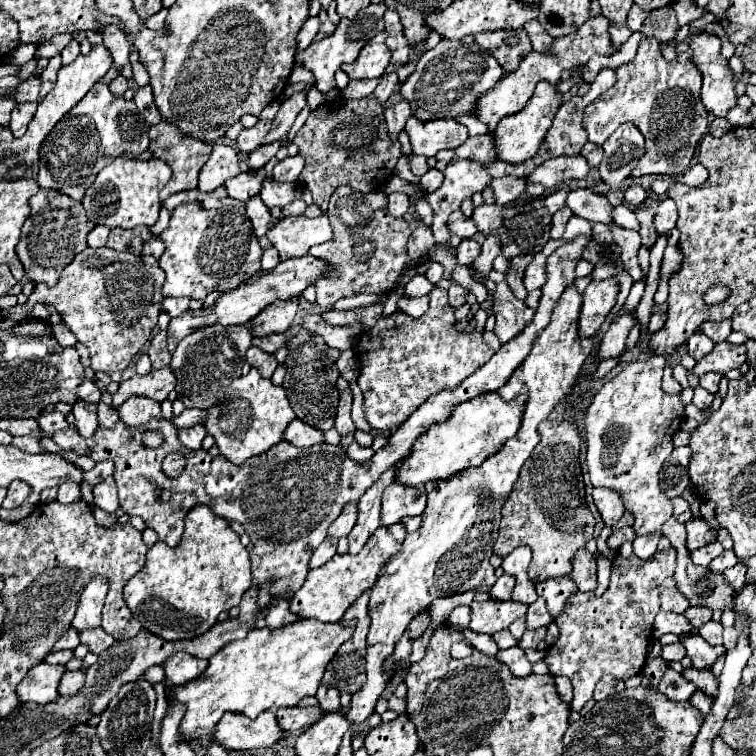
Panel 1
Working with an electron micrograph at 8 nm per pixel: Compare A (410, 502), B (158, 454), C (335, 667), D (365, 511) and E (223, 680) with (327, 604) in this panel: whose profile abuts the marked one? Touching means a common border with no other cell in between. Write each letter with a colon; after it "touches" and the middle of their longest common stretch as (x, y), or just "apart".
A: touches (390, 524)
B: touches (300, 586)
C: touches (351, 604)
D: touches (365, 542)
E: touches (320, 620)

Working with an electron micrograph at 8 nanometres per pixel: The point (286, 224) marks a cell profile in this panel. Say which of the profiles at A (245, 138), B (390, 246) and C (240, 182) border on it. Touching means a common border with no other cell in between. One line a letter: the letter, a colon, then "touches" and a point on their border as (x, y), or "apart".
A: apart
B: touches (326, 240)
C: apart

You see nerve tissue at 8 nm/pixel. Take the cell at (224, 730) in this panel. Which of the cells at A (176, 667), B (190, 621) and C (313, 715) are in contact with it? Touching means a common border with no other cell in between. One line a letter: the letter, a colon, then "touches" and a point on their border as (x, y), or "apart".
A: apart
B: apart
C: touches (277, 723)

